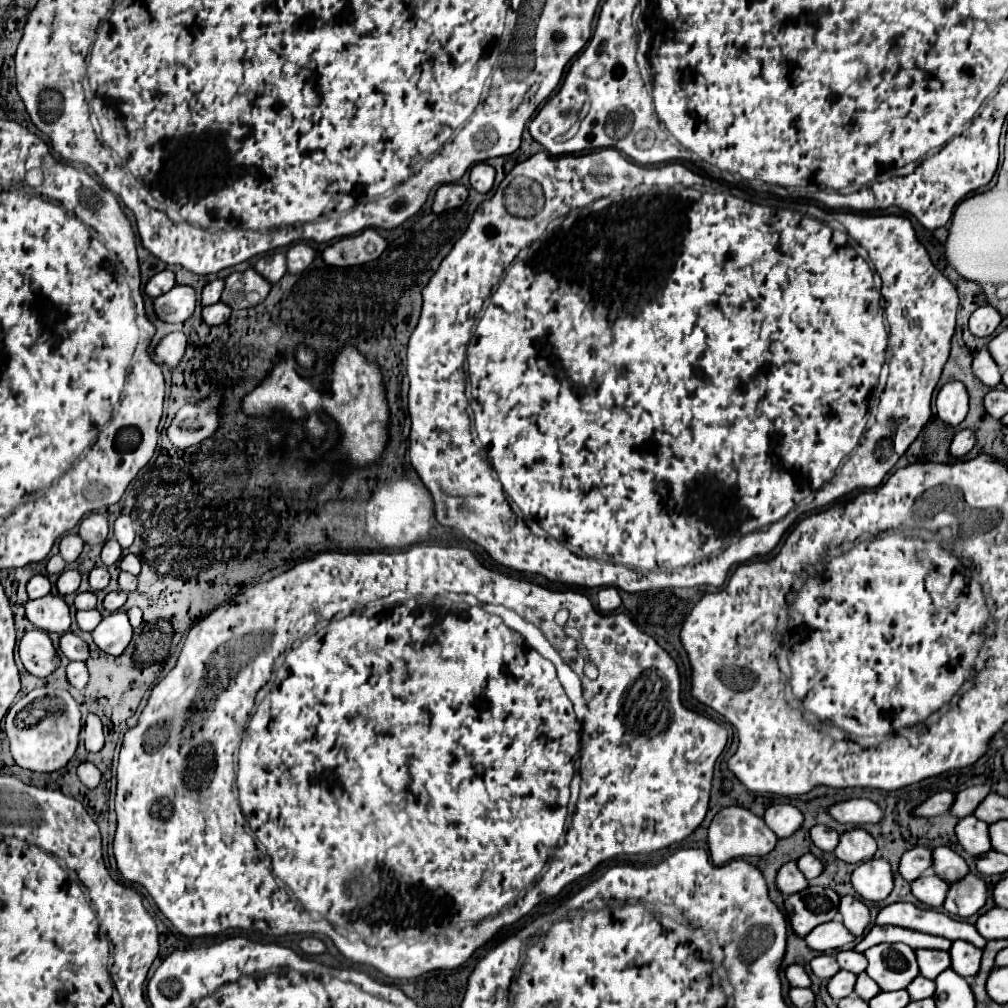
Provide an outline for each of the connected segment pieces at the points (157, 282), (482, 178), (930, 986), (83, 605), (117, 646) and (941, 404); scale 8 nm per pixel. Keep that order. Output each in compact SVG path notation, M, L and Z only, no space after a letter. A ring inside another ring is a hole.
M162 270L162 272L158 272L156 276L152 276L152 278L148 280L148 284L146 284L146 294L152 296L152 298L156 298L156 296L160 296L160 294L166 294L166 292L172 290L174 286L176 286L174 272Z
M484 162L474 164L470 170L470 184L480 194L490 192L492 184L494 184L494 168L490 164L484 164Z
M918 976L918 978L914 978L914 984L910 984L906 990L912 1000L930 998L930 996L934 996L934 980L926 980L924 976Z
M82 592L76 596L74 606L76 606L76 610L92 610L92 608L96 608L96 602L98 600L96 600L94 592Z
M114 612L106 616L92 632L96 646L112 656L120 656L132 638L132 626L126 612Z
M946 382L936 398L938 416L950 424L958 426L968 414L968 392L962 382Z

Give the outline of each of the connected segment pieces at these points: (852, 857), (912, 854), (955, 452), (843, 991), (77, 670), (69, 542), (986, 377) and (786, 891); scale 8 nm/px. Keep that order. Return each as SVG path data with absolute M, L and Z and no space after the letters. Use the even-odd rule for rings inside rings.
M854 828L846 834L840 836L840 844L834 850L836 858L850 862L850 864L860 864L876 854L876 840L862 828Z
M912 848L900 860L900 874L904 880L914 882L922 872L932 868L932 850L930 848Z
M960 430L954 440L952 440L952 446L950 446L950 454L954 458L960 458L964 454L968 454L976 444L976 436L974 436L974 430Z
M840 970L836 976L832 976L828 980L828 992L830 992L830 996L836 1002L842 1000L842 998L846 998L846 996L850 996L854 992L854 980L856 980L856 974Z
M70 662L66 672L68 672L68 682L74 688L78 688L78 690L86 688L86 684L88 684L88 668L86 668L84 662Z
M66 534L62 540L60 540L60 556L66 560L66 562L74 562L80 552L82 552L82 538L78 534Z
M982 348L978 352L978 356L972 362L972 370L990 388L996 388L1002 382L1002 372L1000 372L998 364L994 364L994 358L990 356L988 348Z
M788 862L780 868L778 872L778 878L776 878L776 884L780 888L780 892L784 896L790 896L790 894L798 894L802 892L804 888L808 888L808 880L806 876L798 870L796 862Z

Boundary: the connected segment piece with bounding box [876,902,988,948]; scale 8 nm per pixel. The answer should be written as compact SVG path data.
M896 902L880 910L878 924L882 926L900 926L900 928L910 928L916 932L926 932L934 936L942 936L948 940L966 940L978 948L984 948L988 944L986 938L982 938L976 930L976 926L964 922L964 920L954 920L948 914L942 914L932 908L920 908L910 902Z

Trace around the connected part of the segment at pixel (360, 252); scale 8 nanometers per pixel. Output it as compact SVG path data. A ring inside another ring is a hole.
M368 228L356 236L338 240L336 244L328 246L322 258L330 266L358 266L376 260L386 250L386 246L388 242L374 228Z

